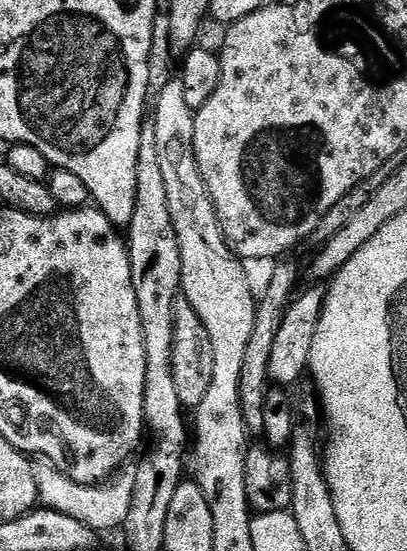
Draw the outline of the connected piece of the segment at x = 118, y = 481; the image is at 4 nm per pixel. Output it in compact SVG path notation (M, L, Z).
M49 464L39 465L36 473L38 475L38 501L45 509L64 512L64 516L72 516L72 520L80 520L80 524L96 532L114 530L117 526L118 529L125 527L128 520L128 508L132 502L133 469L123 468L96 486L80 484Z

